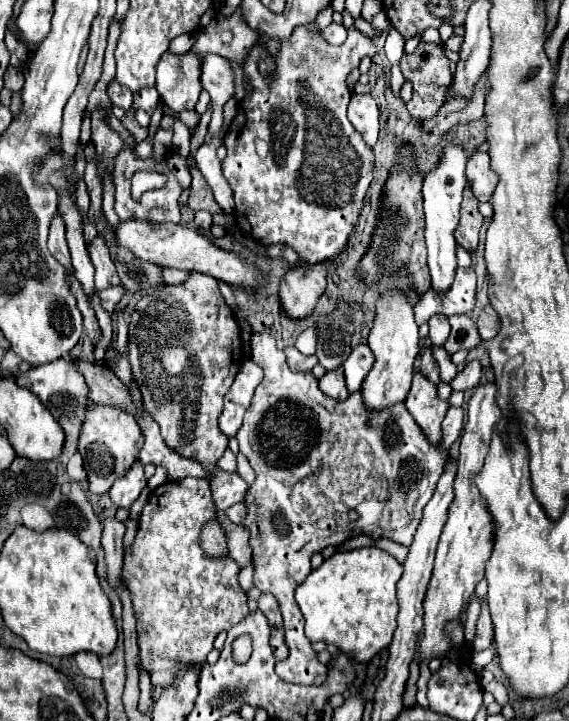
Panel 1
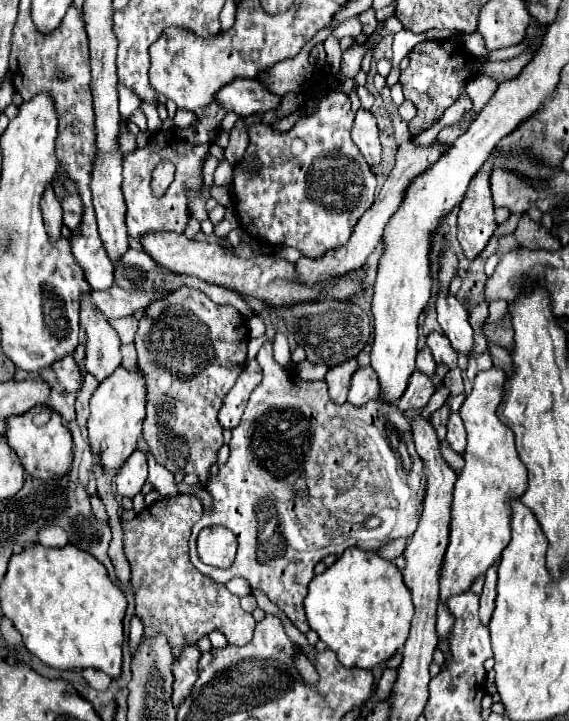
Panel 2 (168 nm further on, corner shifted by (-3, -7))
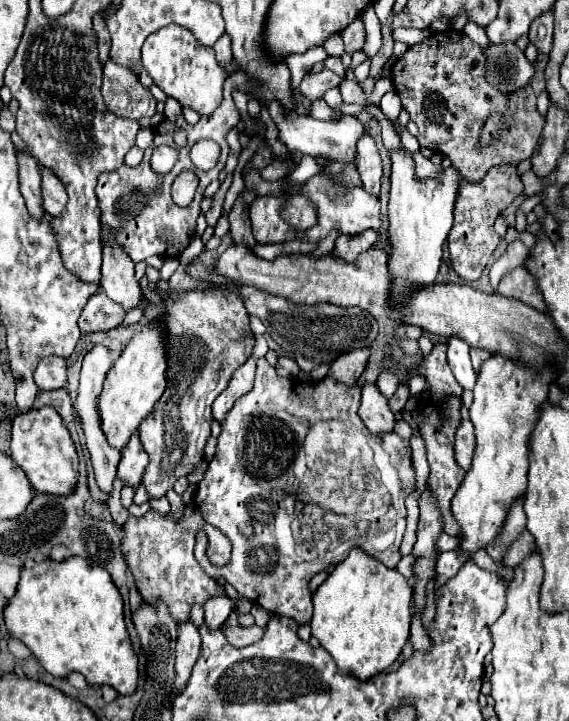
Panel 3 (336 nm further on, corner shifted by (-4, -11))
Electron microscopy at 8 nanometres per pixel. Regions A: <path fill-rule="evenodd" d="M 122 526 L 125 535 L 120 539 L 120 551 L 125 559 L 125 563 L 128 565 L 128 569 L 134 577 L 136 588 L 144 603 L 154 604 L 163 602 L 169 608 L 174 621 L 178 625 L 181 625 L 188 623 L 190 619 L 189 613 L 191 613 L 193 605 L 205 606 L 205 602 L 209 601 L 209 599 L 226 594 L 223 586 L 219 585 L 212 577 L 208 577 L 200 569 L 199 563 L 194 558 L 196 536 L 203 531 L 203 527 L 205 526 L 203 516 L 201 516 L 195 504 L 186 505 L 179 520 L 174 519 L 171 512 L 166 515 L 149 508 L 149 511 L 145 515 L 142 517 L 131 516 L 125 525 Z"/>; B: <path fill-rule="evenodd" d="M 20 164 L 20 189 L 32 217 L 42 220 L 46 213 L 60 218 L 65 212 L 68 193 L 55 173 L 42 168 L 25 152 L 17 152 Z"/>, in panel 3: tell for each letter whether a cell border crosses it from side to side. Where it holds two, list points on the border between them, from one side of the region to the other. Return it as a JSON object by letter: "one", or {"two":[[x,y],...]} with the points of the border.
{"A":"one","B":{"two":[[41,167],[39,172],[42,207],[46,212]]}}

